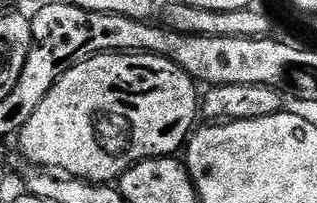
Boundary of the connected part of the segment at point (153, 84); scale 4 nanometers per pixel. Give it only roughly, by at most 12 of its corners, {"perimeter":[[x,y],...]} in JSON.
{"perimeter":[[98,53],[16,142],[31,166],[114,183],[177,154],[199,86],[151,53]]}

